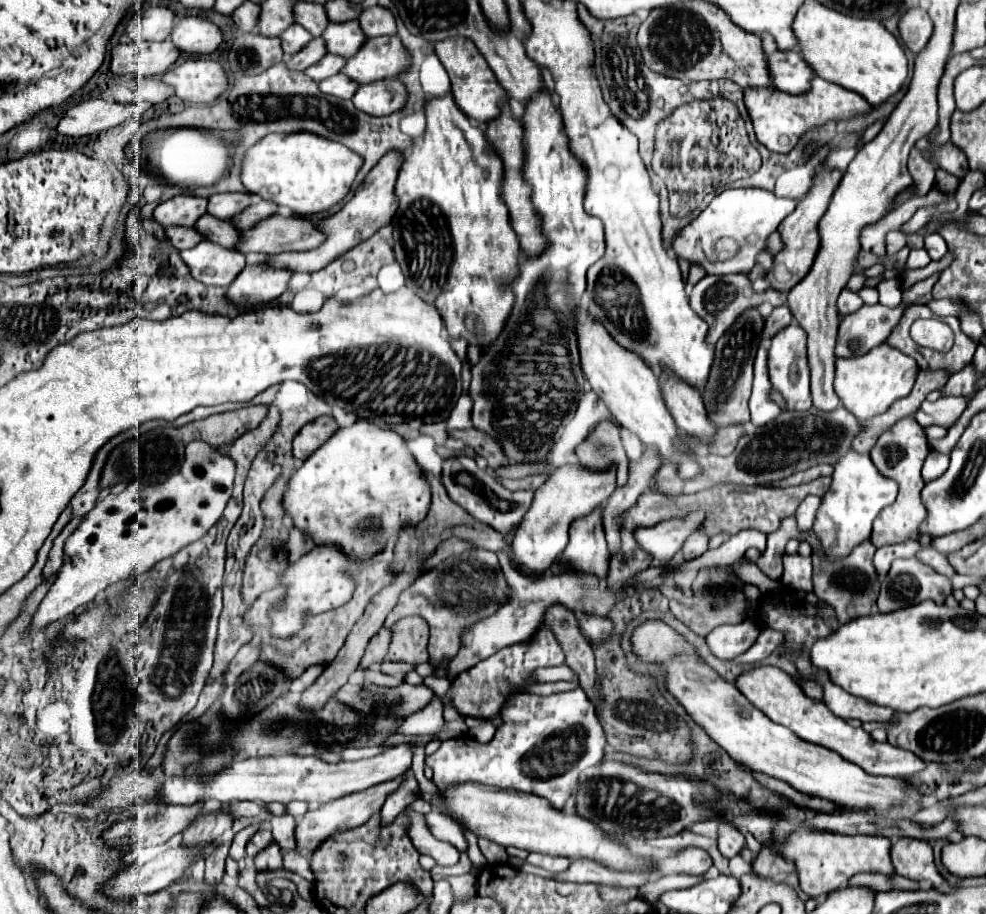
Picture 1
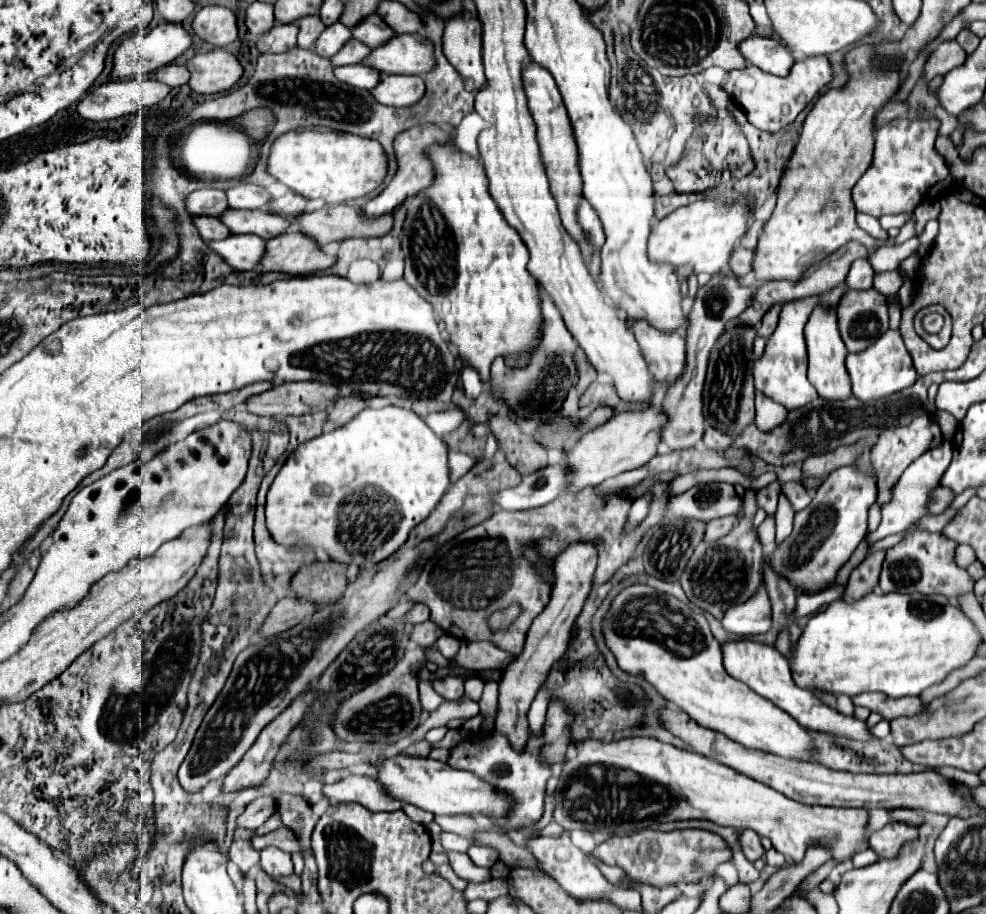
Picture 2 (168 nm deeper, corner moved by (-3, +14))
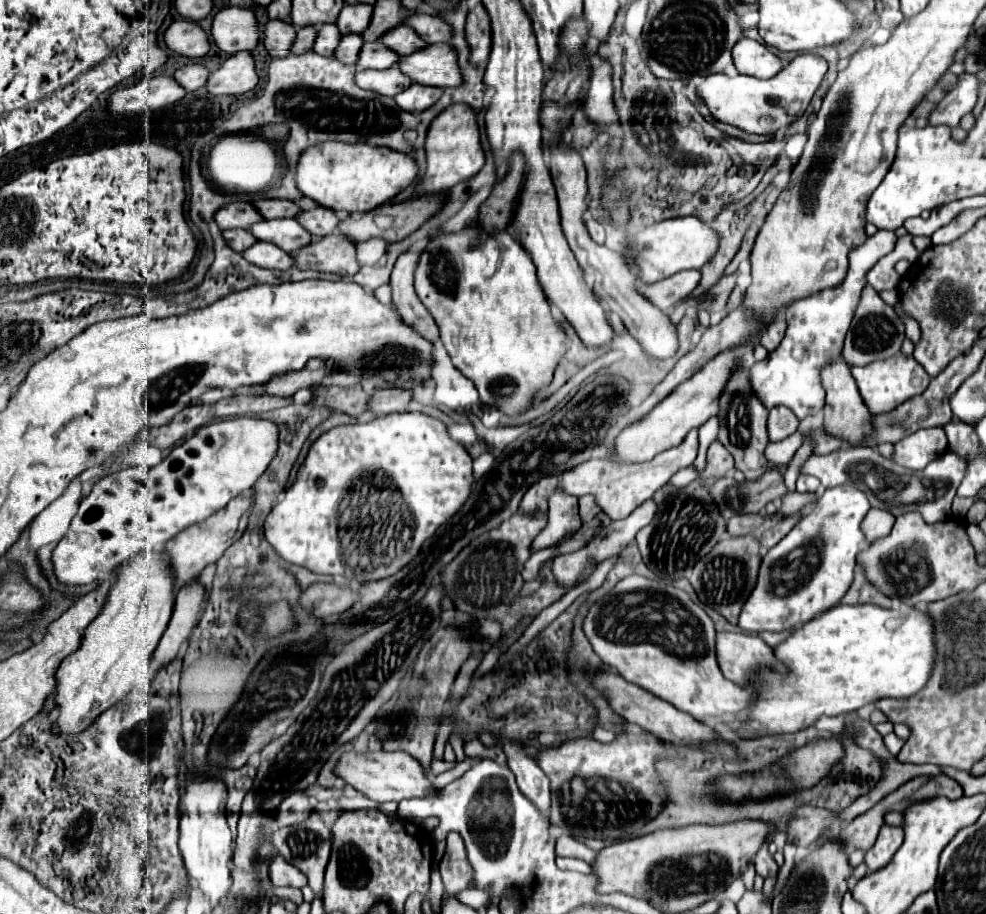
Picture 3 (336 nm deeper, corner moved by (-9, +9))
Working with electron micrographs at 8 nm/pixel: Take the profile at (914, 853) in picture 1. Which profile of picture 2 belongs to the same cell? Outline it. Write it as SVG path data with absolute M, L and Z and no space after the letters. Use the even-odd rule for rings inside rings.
M890 821L880 831L872 833L868 843L870 843L870 849L874 849L880 857L894 859L894 857L898 857L902 845L908 841L914 841L914 839L918 839L916 827L912 827L908 823L900 823L900 821Z

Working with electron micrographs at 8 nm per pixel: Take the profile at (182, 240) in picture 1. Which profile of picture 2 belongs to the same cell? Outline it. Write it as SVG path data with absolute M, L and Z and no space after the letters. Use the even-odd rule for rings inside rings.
M194 217L194 225L196 225L196 229L204 241L224 239L230 235L228 227L216 217Z

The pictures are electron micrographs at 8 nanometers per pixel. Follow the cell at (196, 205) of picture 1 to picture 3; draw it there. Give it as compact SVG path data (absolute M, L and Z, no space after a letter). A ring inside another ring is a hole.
M244 200L226 204L216 212L216 222L220 230L232 230L232 228L248 230L252 224L262 222L262 220L264 218L260 216L260 212L250 202L244 202Z

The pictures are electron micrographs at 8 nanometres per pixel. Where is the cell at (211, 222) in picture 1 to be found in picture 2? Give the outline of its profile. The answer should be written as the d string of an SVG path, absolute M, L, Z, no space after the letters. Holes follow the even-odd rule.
M226 209L220 215L220 221L230 229L230 233L254 233L262 239L276 237L288 229L288 219L268 213L266 209L254 209L254 211L240 211L240 209Z

